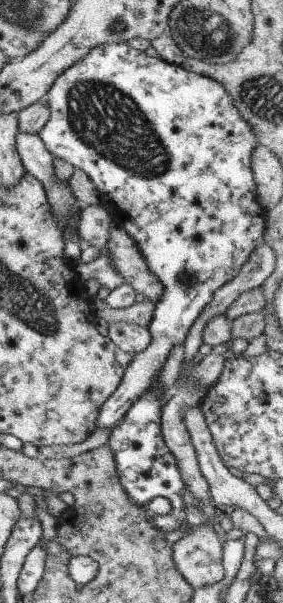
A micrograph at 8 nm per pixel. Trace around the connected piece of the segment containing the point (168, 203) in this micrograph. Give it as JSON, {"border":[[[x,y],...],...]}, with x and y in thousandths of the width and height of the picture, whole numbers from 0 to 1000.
{"border":[[[442,70],[396,75],[367,73],[353,81],[332,83],[329,90],[300,91],[265,101],[251,111],[237,111],[230,118],[216,118],[216,124],[201,124],[180,138],[155,166],[173,179],[173,194],[134,226],[159,240],[159,247],[187,260],[216,262],[244,270],[261,280],[286,279],[314,292],[322,303],[346,317],[357,340],[396,355],[410,371],[445,383],[445,388],[470,396],[470,403],[484,405],[484,416],[512,430],[512,443],[555,463],[555,469],[569,469],[569,489],[555,489],[555,499],[541,499],[541,519],[516,542],[530,556],[527,572],[498,585],[466,590],[466,597],[438,612],[428,635],[357,670],[336,711],[378,711],[378,708],[406,705],[449,678],[534,642],[541,632],[558,627],[601,580],[618,572],[647,572],[647,566],[668,556],[668,546],[689,539],[696,526],[717,522],[724,509],[746,506],[753,486],[816,466],[845,453],[852,441],[880,430],[880,423],[936,403],[940,352],[908,337],[901,300],[894,300],[887,284],[887,255],[908,234],[894,227],[880,204],[845,191],[816,161],[802,158],[802,151],[770,134],[647,114],[636,108],[583,104],[558,95],[530,95],[505,85],[456,78]]]}

